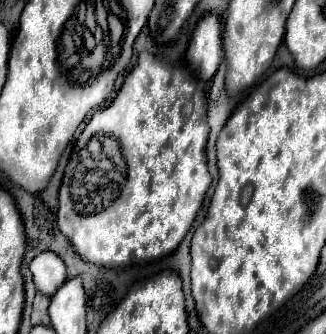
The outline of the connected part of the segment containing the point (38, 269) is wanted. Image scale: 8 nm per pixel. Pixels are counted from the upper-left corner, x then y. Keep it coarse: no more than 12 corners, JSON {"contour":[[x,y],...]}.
{"contour":[[53,252],[29,264],[35,286],[53,296],[65,282],[65,264]]}

